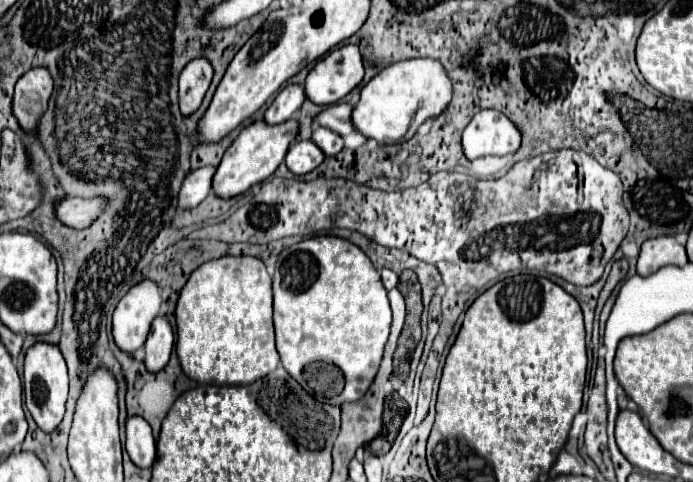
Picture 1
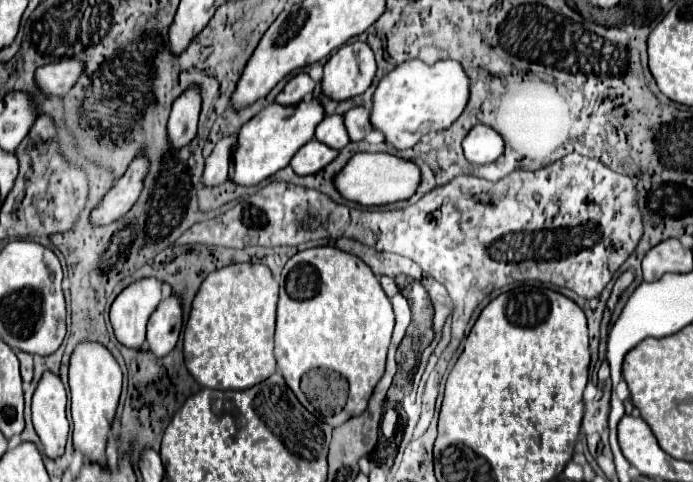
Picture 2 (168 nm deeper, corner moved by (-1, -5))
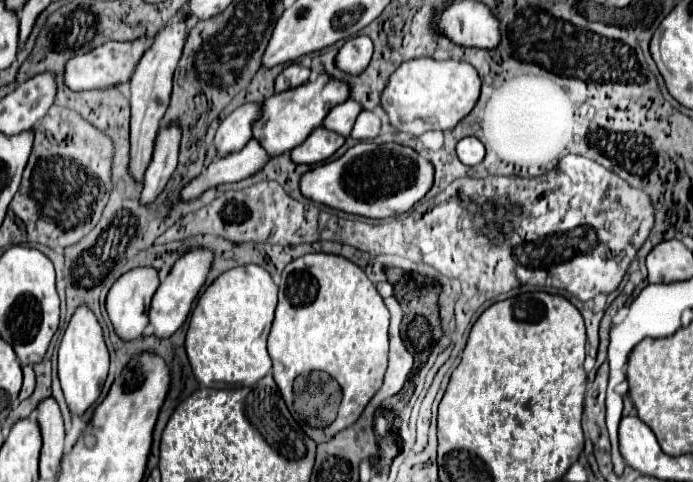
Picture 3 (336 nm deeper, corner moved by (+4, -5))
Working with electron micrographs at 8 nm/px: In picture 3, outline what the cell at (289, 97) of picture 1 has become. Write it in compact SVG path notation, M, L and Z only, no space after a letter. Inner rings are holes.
M290 64L276 76L276 92L284 92L288 88L296 88L304 84L310 78L310 68L304 68L302 64Z

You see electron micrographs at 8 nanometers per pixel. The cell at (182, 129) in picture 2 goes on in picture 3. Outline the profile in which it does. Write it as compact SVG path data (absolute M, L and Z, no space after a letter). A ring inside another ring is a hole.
M176 124L168 128L160 128L156 138L154 158L144 174L144 190L140 194L140 204L144 206L152 204L168 184L172 172L176 170L178 144L180 144L180 128Z

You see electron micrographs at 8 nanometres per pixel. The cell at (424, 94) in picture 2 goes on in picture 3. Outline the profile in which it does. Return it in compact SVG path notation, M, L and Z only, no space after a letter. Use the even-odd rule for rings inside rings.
M418 58L404 62L394 76L390 76L386 92L382 92L382 108L390 116L390 124L398 132L420 136L428 130L452 130L466 118L480 96L480 76L468 62Z

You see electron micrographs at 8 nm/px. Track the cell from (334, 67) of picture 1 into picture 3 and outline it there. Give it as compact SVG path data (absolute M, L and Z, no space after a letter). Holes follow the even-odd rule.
M354 36L346 40L336 56L336 64L340 70L350 74L360 74L372 58L372 40L368 36Z

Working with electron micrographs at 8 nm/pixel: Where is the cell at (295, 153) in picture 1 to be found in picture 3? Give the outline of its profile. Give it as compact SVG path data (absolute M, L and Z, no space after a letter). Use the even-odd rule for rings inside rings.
M318 126L290 154L296 164L318 164L318 162L328 160L344 142L346 138L340 136L338 132L330 132L324 126Z

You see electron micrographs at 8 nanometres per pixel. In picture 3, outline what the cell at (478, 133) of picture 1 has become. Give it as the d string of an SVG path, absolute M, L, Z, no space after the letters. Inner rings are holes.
M472 136L470 138L462 138L458 142L458 146L456 146L456 152L458 152L460 162L466 164L466 166L480 164L484 160L484 154L486 154L482 142L478 138L472 138Z

